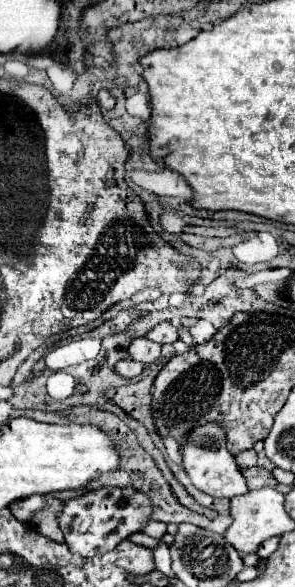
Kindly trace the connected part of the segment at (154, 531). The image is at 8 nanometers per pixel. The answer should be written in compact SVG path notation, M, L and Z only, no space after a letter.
M149 520L149 522L145 524L145 528L143 528L143 534L161 540L161 536L165 534L165 524L163 524L163 522L155 522L155 520Z

